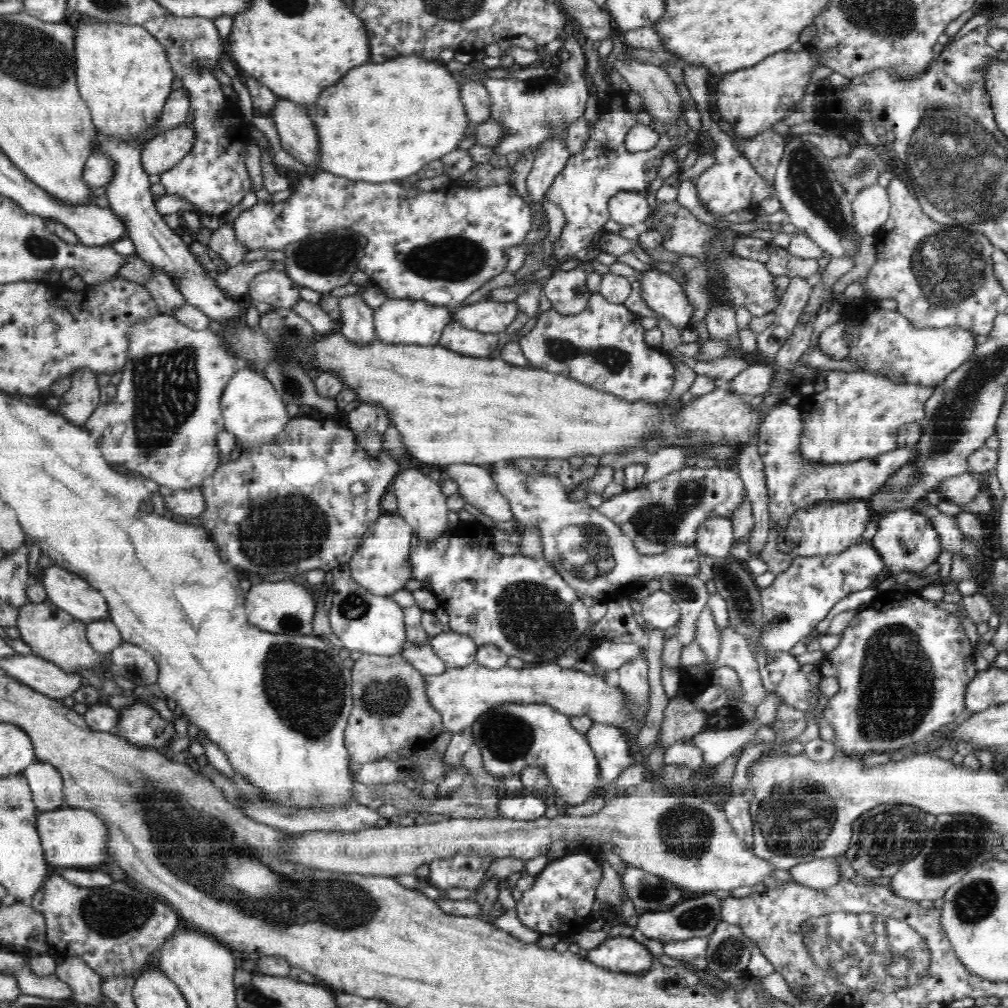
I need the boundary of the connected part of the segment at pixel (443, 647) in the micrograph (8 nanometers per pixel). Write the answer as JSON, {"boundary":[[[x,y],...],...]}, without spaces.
{"boundary":[[[452,630],[430,636],[430,646],[447,668],[462,668],[475,662],[477,647],[469,636]]]}

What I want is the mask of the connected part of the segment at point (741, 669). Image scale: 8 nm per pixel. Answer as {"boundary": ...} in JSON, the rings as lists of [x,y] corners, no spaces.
{"boundary":[[[726,624],[726,628],[720,632],[720,640],[720,652],[718,652],[716,662],[703,666],[703,668],[731,666],[737,672],[741,686],[739,700],[754,708],[760,706],[769,694],[762,683],[757,659],[754,658],[748,641],[740,636],[731,624]]]}

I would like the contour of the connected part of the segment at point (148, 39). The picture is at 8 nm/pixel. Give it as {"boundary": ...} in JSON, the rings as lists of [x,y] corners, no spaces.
{"boundary":[[[126,21],[84,22],[86,24],[80,24],[73,34],[76,46],[76,80],[79,95],[88,105],[95,129],[100,133],[122,137],[124,141],[136,137],[147,139],[149,128],[157,121],[160,112],[165,108],[165,101],[173,91],[171,86],[175,76],[164,47],[148,29],[139,24],[128,24]]]}

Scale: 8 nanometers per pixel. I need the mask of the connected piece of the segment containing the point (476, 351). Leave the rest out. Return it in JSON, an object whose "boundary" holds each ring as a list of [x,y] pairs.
{"boundary":[[[452,319],[444,328],[439,345],[460,355],[489,358],[496,350],[498,342],[498,333],[469,330]]]}

